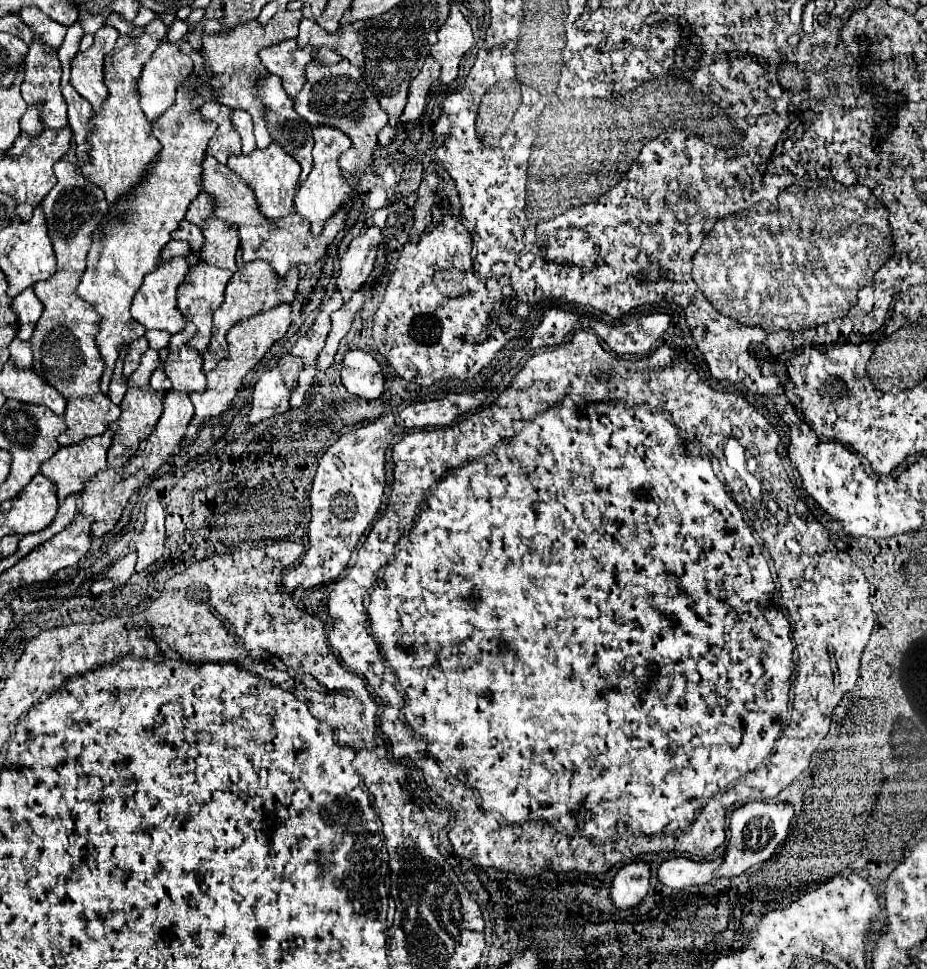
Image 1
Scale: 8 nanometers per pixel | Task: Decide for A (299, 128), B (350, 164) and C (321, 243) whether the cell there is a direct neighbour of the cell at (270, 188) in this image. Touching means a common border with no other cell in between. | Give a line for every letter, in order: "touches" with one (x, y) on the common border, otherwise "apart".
A: touches (291, 156)
B: apart
C: touches (254, 196)

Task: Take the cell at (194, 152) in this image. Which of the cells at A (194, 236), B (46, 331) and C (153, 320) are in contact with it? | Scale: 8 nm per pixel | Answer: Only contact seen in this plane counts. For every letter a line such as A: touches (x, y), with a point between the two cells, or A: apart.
A: touches (176, 228)
B: touches (98, 322)
C: touches (136, 292)

